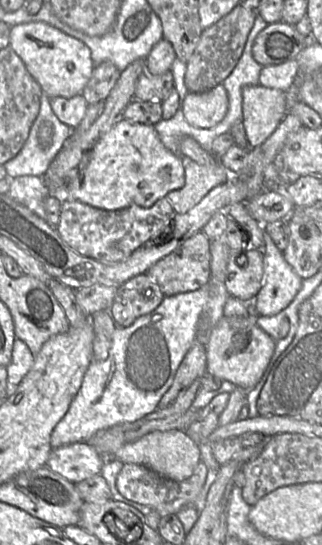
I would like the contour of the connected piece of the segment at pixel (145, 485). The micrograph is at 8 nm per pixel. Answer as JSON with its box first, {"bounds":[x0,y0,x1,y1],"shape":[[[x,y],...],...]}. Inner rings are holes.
{"bounds":[116,460,207,517],"shape":[[[200,460],[189,478],[174,481],[159,475],[147,466],[125,463],[117,475],[116,487],[126,499],[150,506],[162,517],[176,514],[184,506],[195,501],[205,483],[207,471],[206,465]]]}

